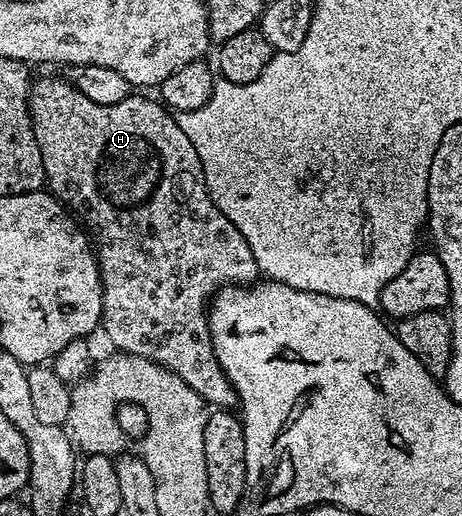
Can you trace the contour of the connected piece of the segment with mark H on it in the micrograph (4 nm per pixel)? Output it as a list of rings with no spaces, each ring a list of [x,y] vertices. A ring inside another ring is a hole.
[[[37,78],[32,84],[28,97],[28,112],[32,118],[34,137],[42,153],[46,187],[83,224],[90,236],[90,242],[96,253],[96,263],[100,267],[100,284],[104,302],[102,331],[108,334],[109,341],[116,346],[113,348],[126,355],[140,355],[144,359],[154,361],[160,367],[165,367],[170,373],[182,377],[182,381],[186,381],[186,385],[190,385],[194,393],[204,398],[209,408],[232,409],[238,403],[236,391],[214,357],[212,334],[208,328],[208,309],[212,296],[220,288],[257,282],[258,268],[254,261],[254,253],[250,253],[250,245],[246,245],[246,237],[242,237],[242,233],[234,229],[234,225],[220,212],[218,205],[210,197],[202,161],[198,161],[198,152],[194,150],[194,145],[190,145],[190,137],[186,137],[186,133],[182,133],[182,129],[177,125],[176,115],[166,109],[163,102],[155,98],[154,100],[143,99],[140,95],[143,94],[129,94],[128,98],[118,101],[118,105],[98,105],[98,101],[90,101],[90,97],[81,93],[69,80],[67,83],[64,79],[39,80]]]

